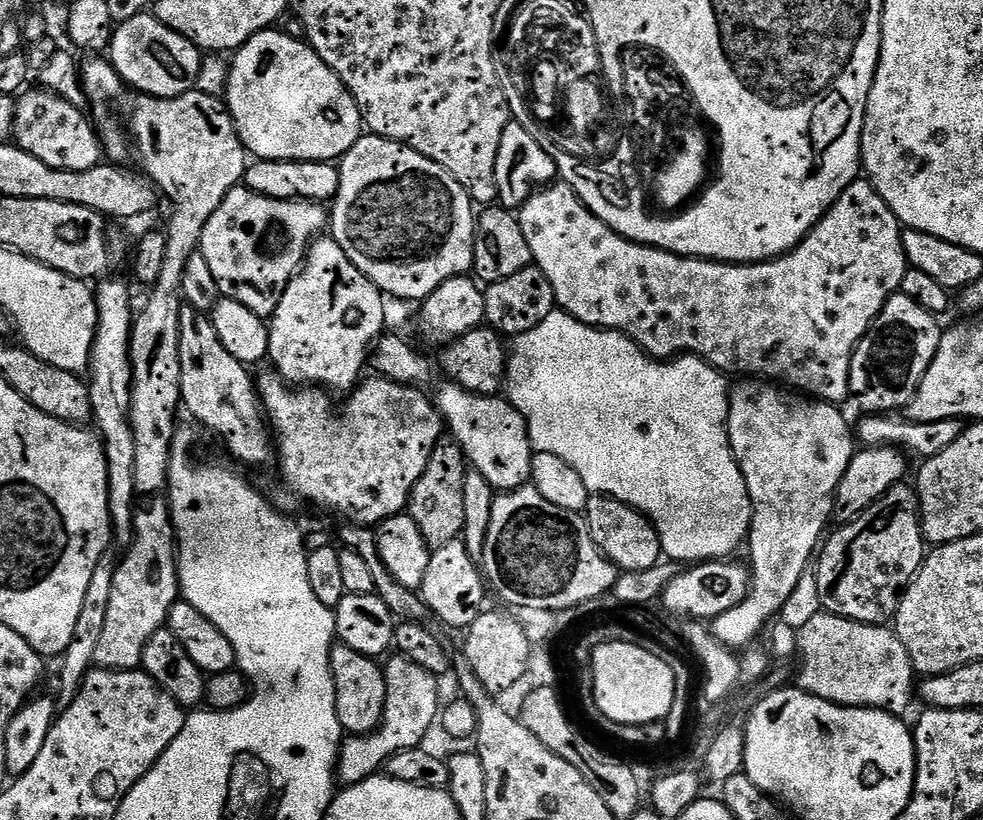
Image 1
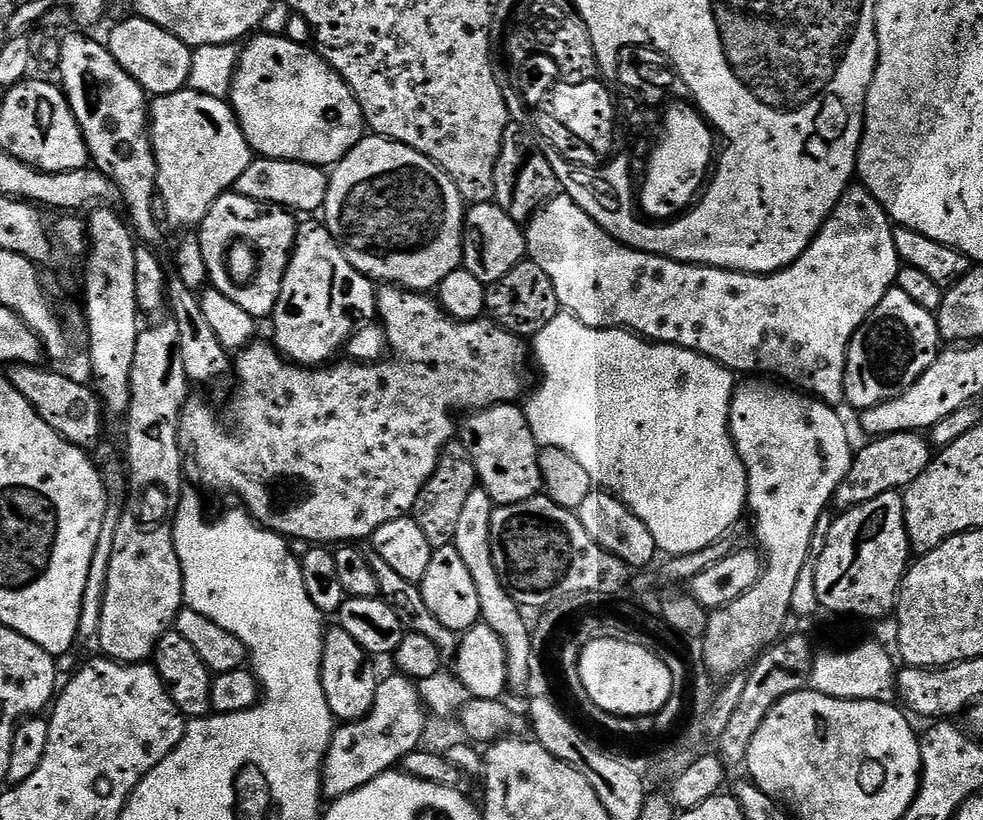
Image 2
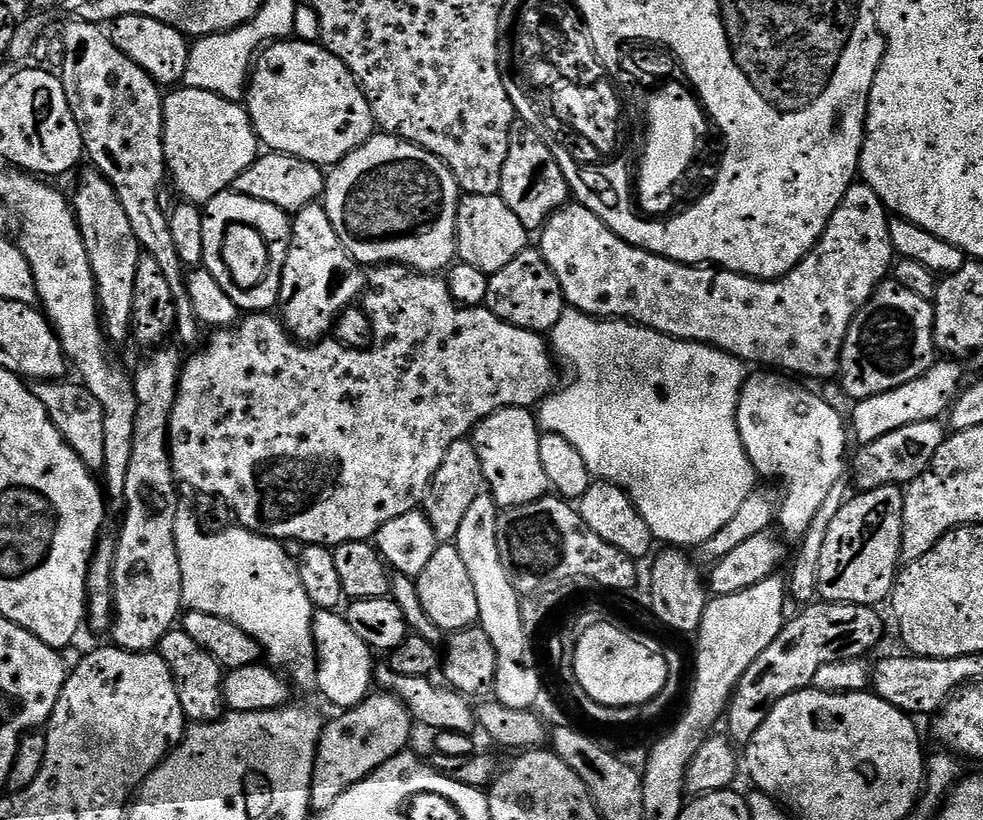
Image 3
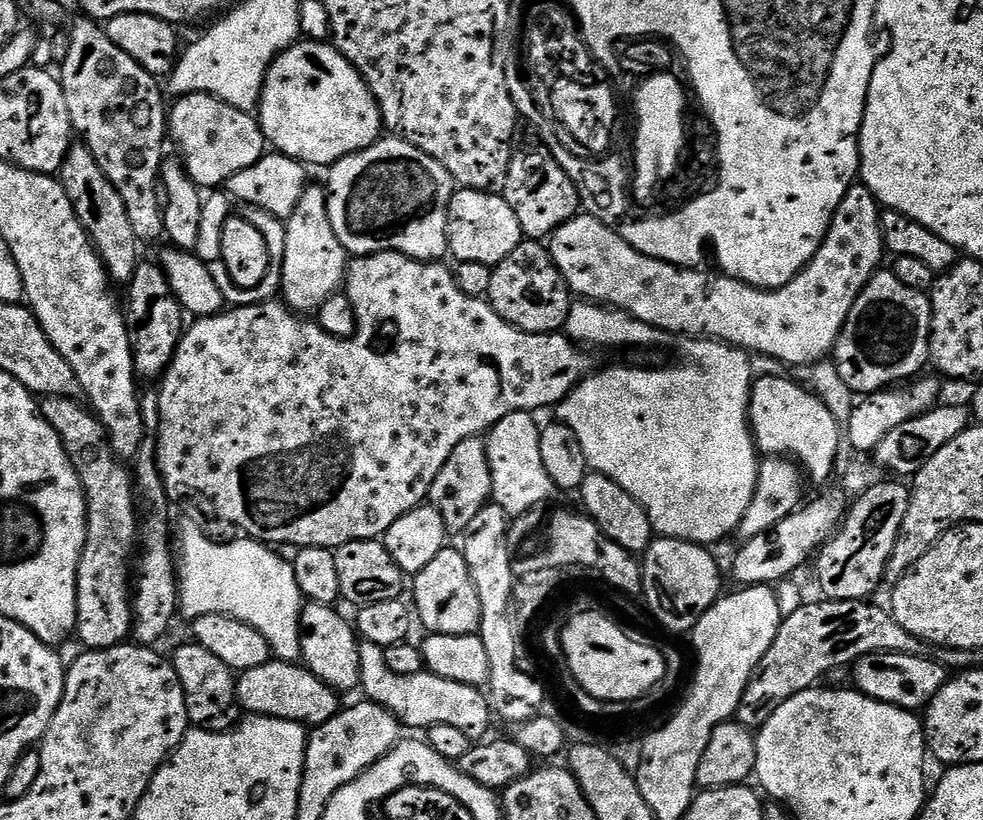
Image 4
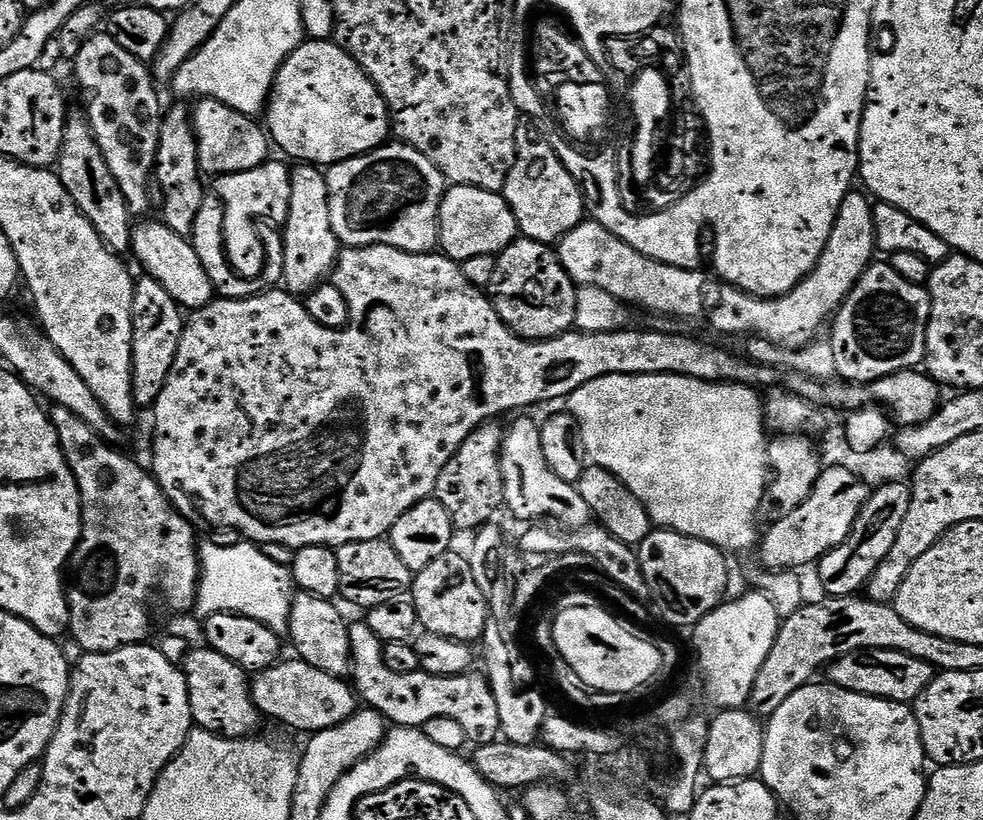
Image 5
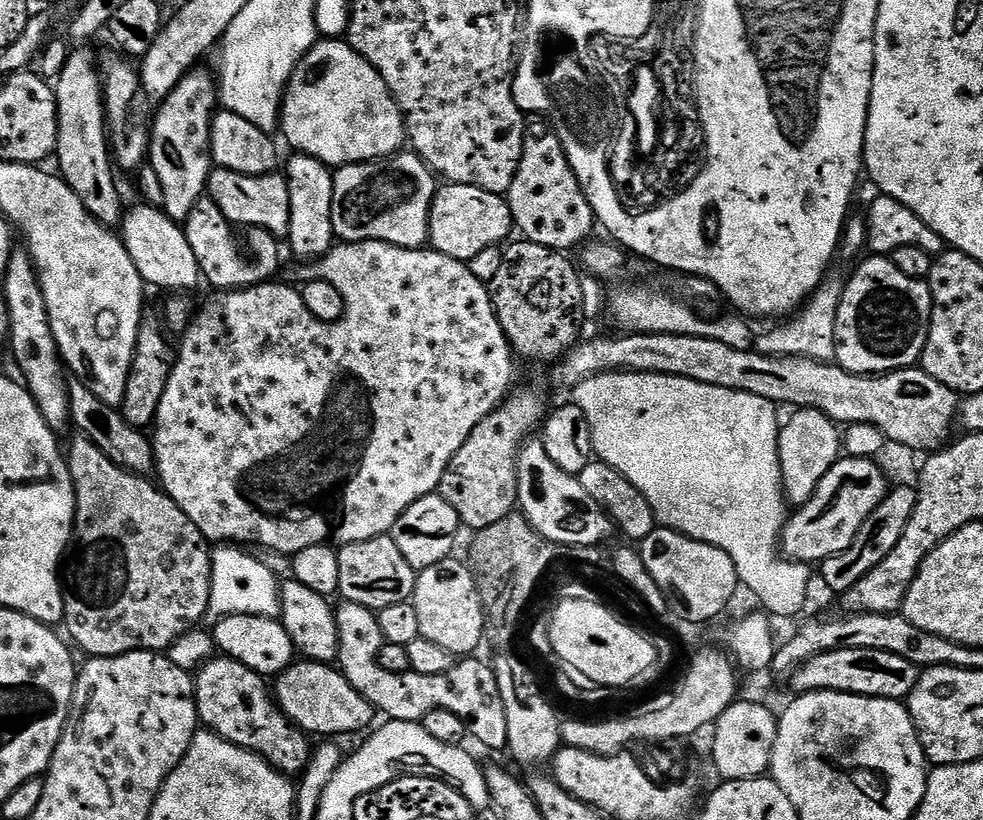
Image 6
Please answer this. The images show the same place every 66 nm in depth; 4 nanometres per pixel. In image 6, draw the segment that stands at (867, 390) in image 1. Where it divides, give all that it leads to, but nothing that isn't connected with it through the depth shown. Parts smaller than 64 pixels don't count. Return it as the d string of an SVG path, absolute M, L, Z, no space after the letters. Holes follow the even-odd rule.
M872 254L867 258L869 260L859 261L861 264L853 270L852 277L847 277L844 292L841 294L834 334L835 363L848 372L856 372L860 376L875 376L897 372L900 368L913 367L926 346L932 317L932 292L925 281L902 274L902 270L898 270L898 266L894 266L894 262L888 256Z

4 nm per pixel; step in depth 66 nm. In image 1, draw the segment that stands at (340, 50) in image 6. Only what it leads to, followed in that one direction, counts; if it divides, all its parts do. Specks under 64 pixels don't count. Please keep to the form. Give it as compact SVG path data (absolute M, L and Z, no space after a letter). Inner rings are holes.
M265 30L254 34L248 39L241 48L236 49L230 60L228 69L228 87L226 89L226 105L232 121L236 127L236 133L240 135L240 140L244 144L245 153L251 154L256 160L318 160L321 162L336 162L351 150L362 135L362 121L360 111L354 102L354 98L350 94L348 87L342 82L342 78L338 78L338 74L334 74L334 70L330 70L330 66L326 66L326 62L322 62L322 58L313 48L304 40L295 40L288 36L287 31Z

